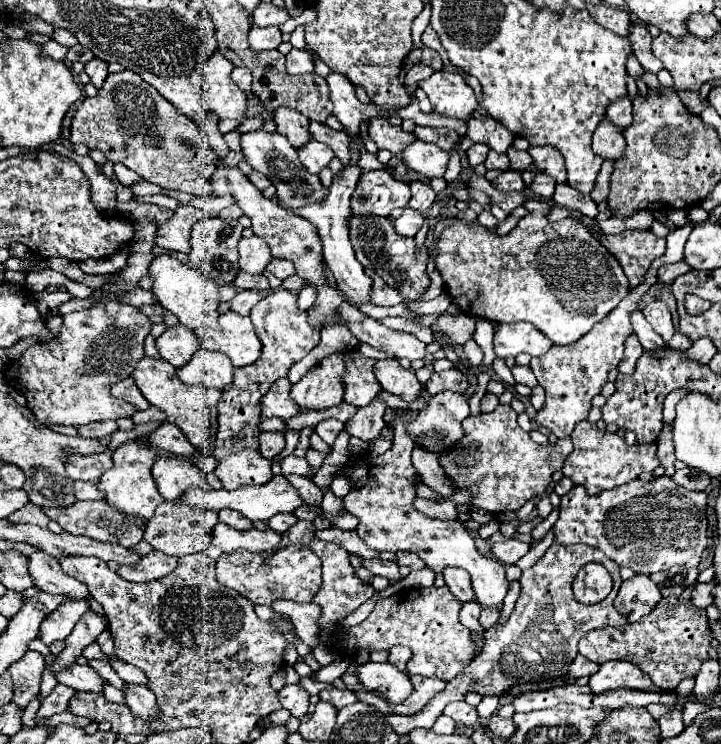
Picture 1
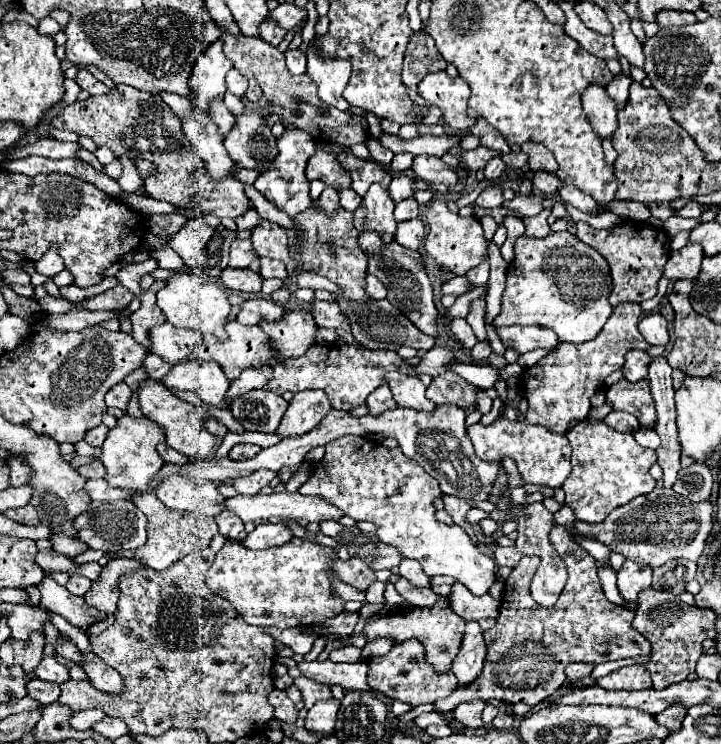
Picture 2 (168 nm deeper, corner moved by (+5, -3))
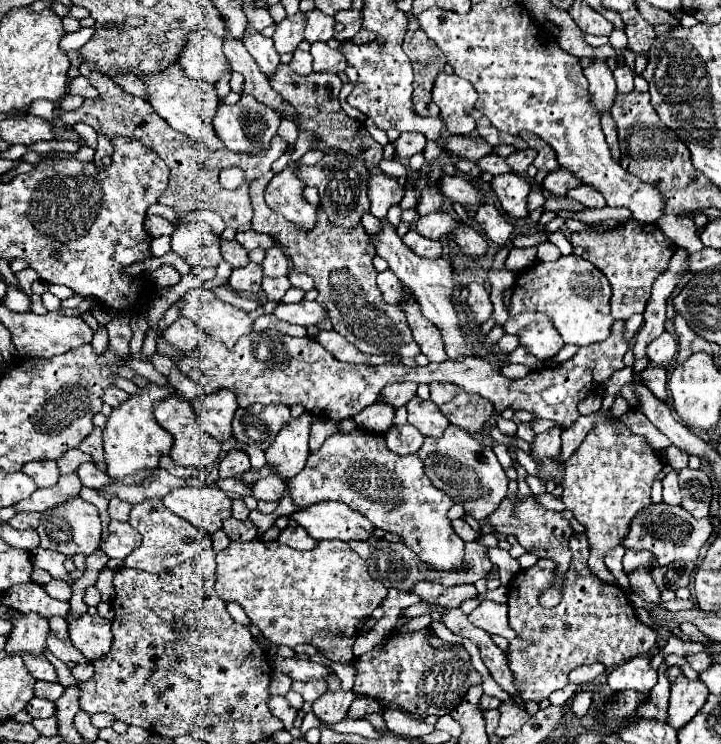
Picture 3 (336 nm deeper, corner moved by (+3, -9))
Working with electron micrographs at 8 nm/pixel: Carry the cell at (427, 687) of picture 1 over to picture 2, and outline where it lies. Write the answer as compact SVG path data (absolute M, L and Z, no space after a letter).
M406 639L402 643L396 643L386 655L372 657L368 661L368 667L370 667L368 681L382 681L382 693L386 697L410 703L412 707L444 699L446 695L450 695L456 689L454 673L452 671L438 673L426 661L426 653L422 649L422 643L418 643L418 639Z

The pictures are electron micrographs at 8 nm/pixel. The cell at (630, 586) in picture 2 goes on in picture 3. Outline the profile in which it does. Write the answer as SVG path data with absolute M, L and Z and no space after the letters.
M626 551L622 565L624 565L624 573L630 573L632 569L640 567L640 565L648 565L648 561L652 561L652 553L648 551Z

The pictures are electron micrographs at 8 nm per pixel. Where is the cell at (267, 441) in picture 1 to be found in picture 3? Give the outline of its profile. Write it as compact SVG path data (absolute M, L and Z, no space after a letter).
M238 449L228 451L226 457L220 461L220 477L222 479L240 477L248 469L250 469L250 459L248 459L248 455L244 451L238 451Z

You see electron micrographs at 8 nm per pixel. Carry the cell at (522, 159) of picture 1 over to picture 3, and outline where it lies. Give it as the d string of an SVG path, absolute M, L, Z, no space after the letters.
M522 149L522 151L514 151L512 155L508 155L506 161L508 161L508 167L516 175L526 175L526 169L532 165L534 157L536 157L534 149Z

